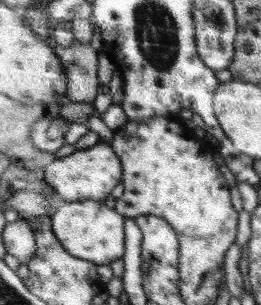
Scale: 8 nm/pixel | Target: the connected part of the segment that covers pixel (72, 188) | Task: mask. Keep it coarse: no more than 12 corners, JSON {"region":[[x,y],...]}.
{"region":[[100,141],[54,158],[43,179],[66,202],[106,199],[122,179]]}

